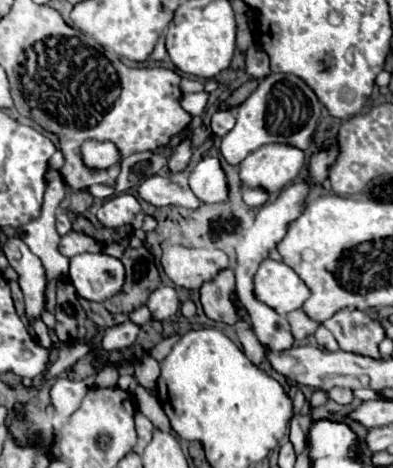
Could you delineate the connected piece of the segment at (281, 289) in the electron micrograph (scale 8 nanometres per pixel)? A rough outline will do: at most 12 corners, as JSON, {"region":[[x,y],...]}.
{"region":[[264,259],[254,295],[276,313],[304,305],[310,291],[292,267]]}

